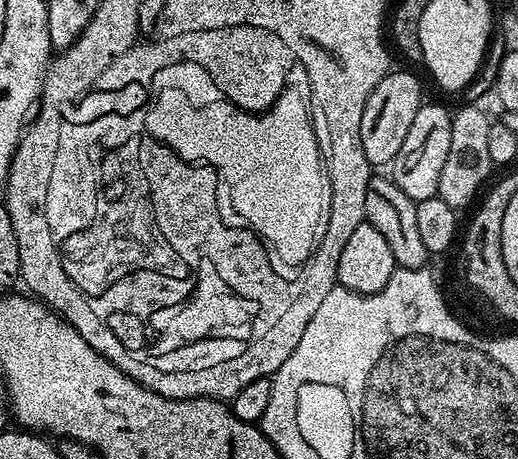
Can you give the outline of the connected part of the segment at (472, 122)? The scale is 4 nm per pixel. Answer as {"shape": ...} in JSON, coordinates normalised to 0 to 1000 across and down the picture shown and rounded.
{"shape":[[[888,233],[873,242],[869,333],[861,342],[861,362],[853,366],[853,386],[846,386],[842,414],[844,427],[853,438],[861,438],[861,447],[882,455],[903,449],[909,453],[915,436],[929,423],[931,410],[944,397],[942,379],[954,373],[944,331],[944,292],[950,270],[952,261],[942,259],[940,246],[927,233]]]}

